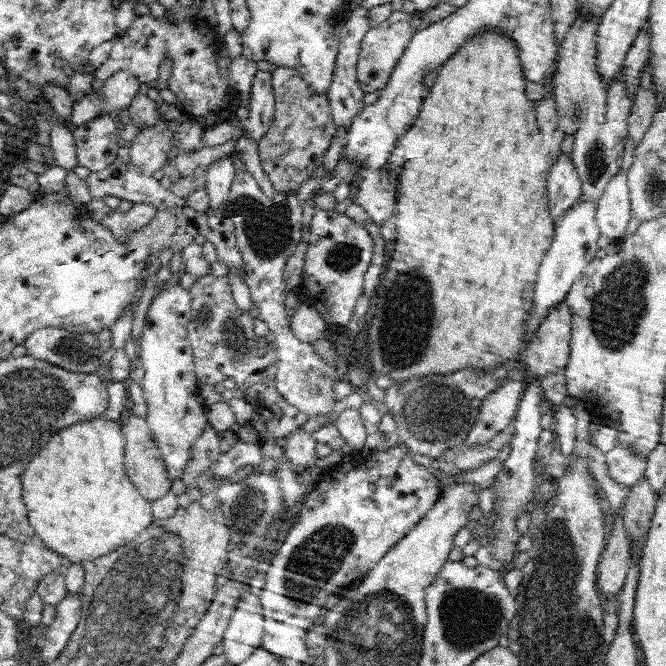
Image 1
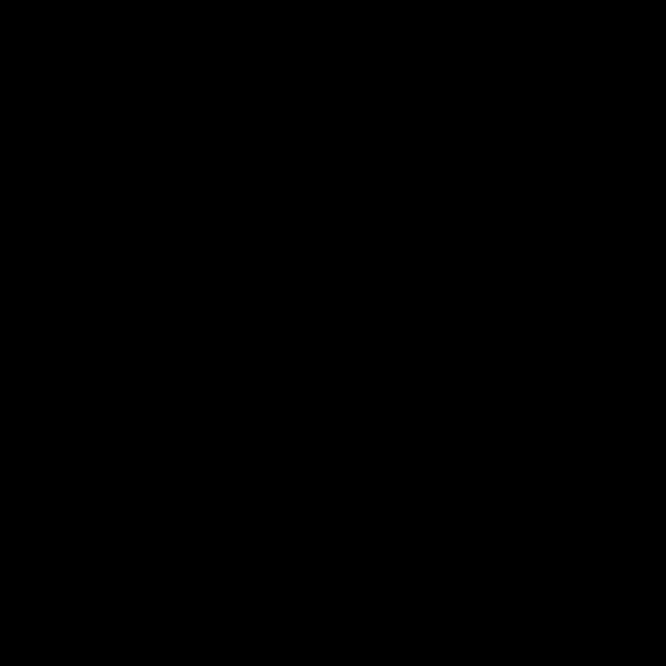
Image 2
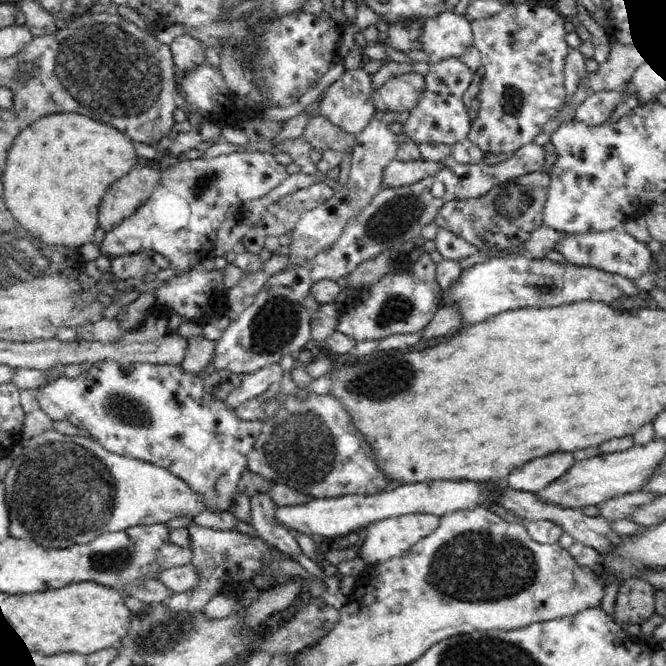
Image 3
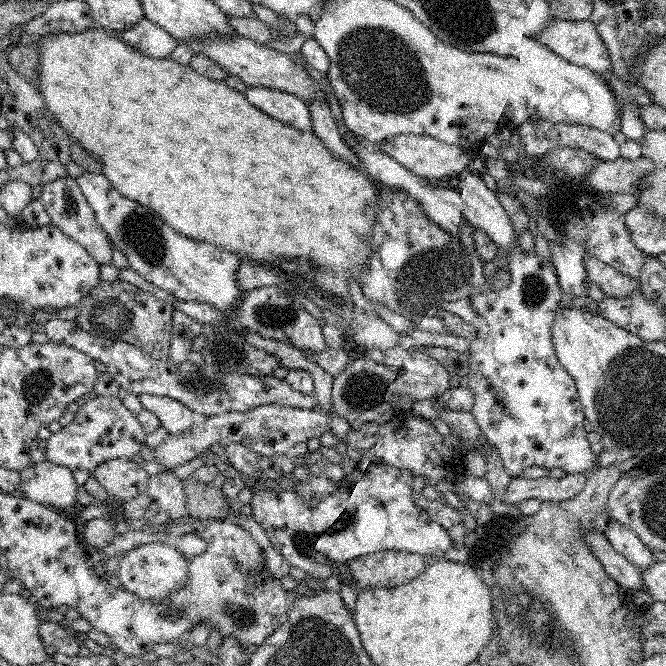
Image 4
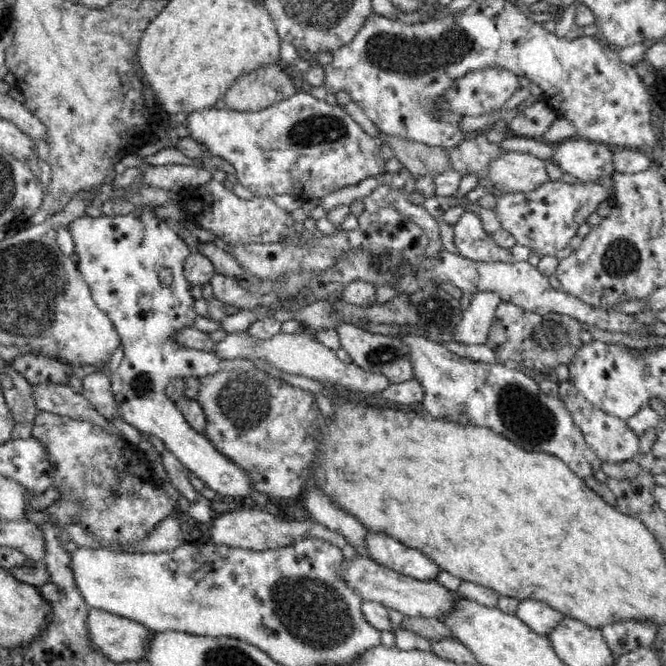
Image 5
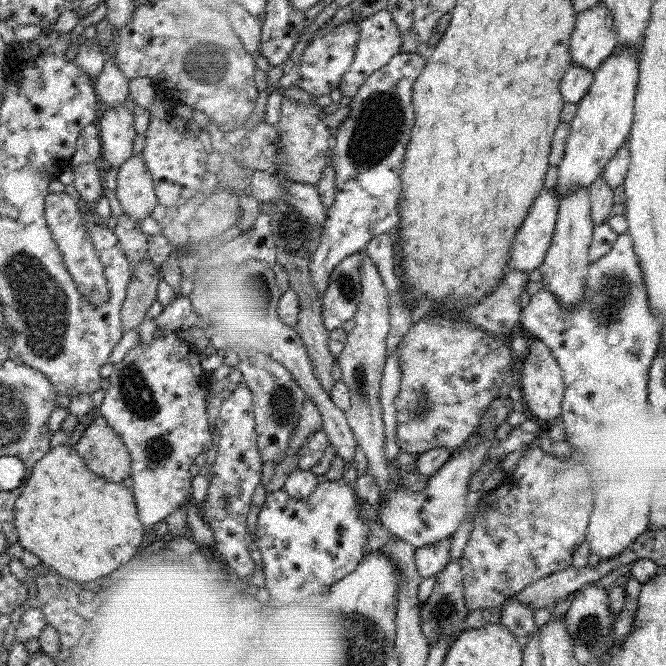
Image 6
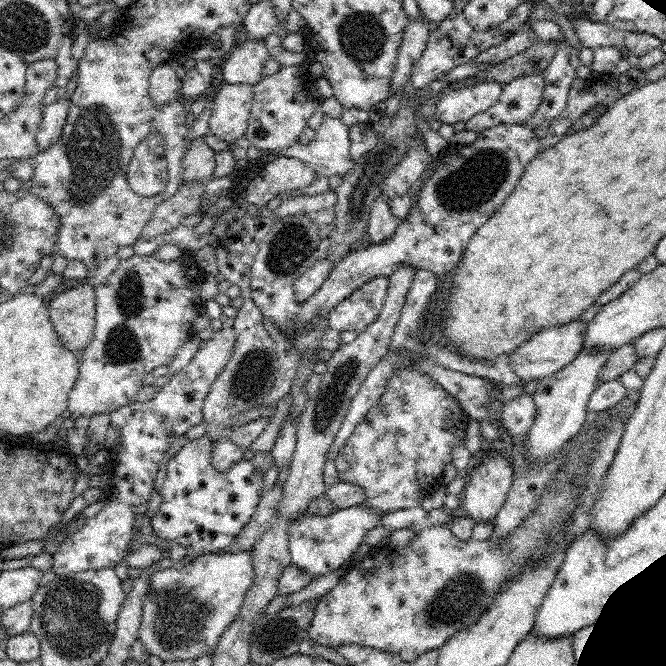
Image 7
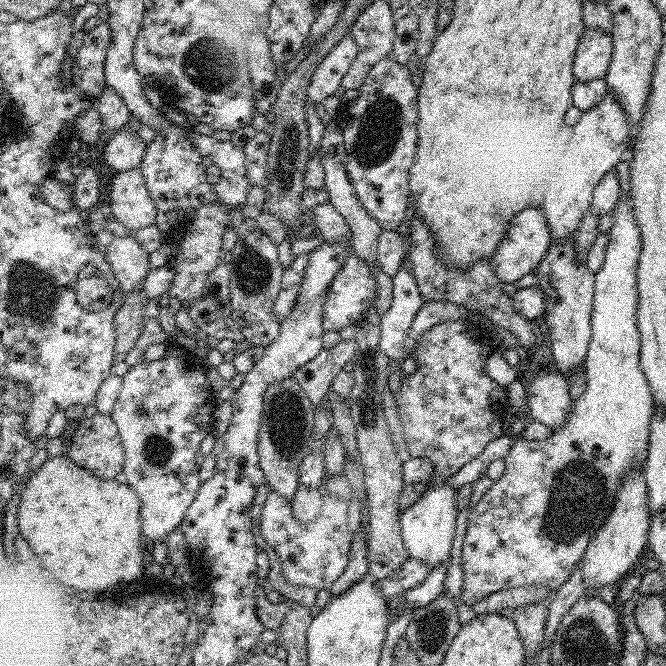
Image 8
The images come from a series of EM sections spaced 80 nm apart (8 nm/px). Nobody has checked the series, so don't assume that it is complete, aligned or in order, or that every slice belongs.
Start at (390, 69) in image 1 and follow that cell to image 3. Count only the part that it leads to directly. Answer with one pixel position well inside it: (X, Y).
(616, 254)

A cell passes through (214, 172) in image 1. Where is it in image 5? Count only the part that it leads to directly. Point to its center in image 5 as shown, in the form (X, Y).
(473, 243)

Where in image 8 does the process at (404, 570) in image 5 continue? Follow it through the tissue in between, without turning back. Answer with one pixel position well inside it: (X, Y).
(529, 238)

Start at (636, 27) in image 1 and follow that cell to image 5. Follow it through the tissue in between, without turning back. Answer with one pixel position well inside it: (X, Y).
(499, 642)

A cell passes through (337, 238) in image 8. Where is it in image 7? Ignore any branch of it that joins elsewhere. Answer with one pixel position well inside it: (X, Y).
(383, 224)

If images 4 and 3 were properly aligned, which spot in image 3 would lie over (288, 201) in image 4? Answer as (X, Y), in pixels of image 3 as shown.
(461, 408)

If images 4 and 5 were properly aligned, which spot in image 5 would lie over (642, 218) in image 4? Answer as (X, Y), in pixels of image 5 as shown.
(43, 472)

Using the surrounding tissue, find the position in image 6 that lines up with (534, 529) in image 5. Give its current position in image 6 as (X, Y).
(487, 98)

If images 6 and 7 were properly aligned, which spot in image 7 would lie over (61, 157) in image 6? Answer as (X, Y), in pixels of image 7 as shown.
(187, 44)

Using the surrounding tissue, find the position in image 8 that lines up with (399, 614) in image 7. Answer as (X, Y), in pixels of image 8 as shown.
(532, 542)

